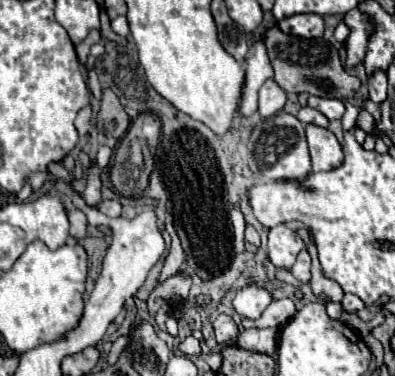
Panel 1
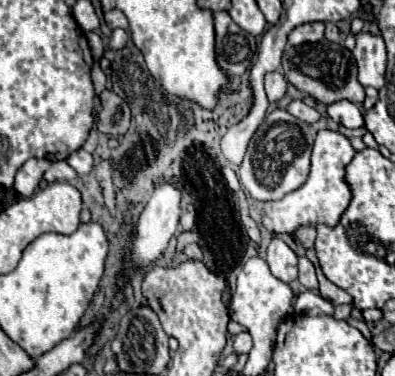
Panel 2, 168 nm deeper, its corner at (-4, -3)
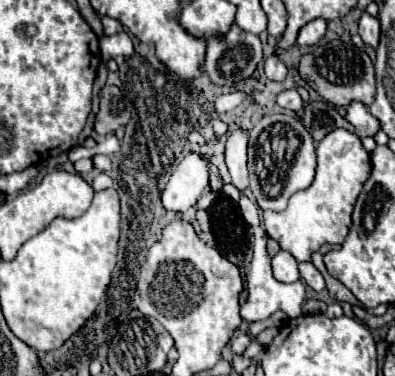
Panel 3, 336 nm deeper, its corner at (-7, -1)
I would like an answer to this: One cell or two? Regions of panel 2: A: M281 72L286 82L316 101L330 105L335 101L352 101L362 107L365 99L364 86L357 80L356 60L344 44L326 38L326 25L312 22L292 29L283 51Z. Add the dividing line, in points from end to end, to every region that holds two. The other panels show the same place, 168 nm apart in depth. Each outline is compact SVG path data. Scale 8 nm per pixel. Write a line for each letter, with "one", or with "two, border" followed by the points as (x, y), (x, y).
A: two, border (325, 37), (316, 42), (306, 42), (297, 45), (287, 44)

